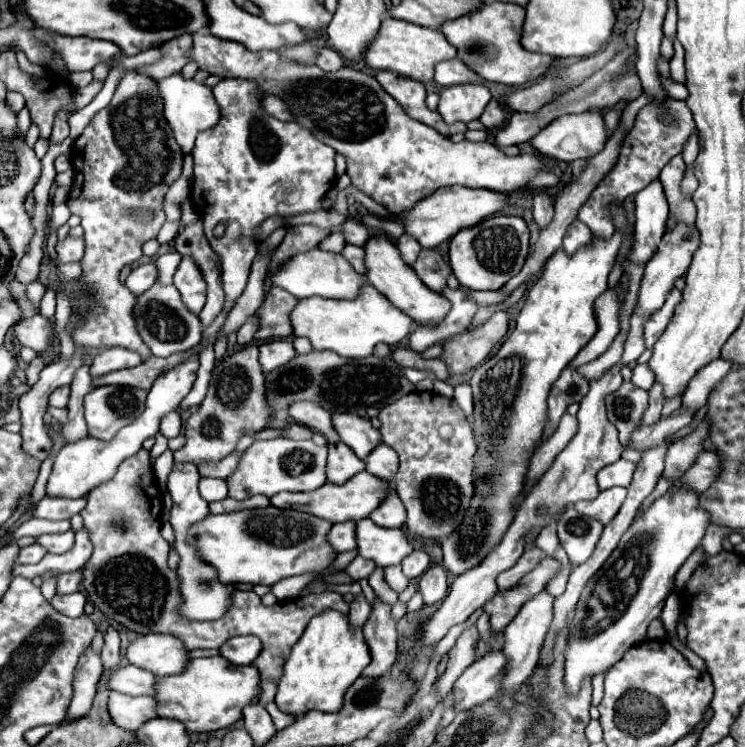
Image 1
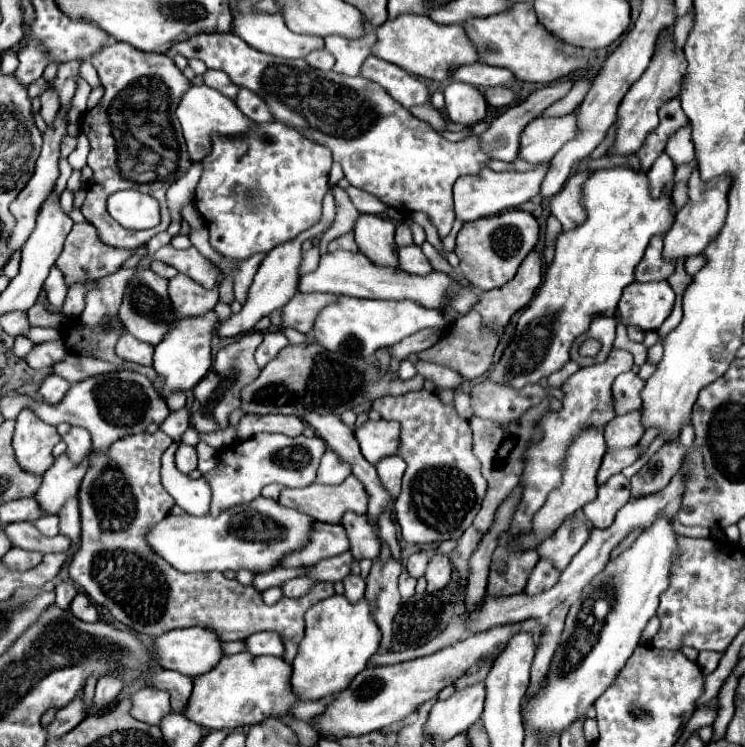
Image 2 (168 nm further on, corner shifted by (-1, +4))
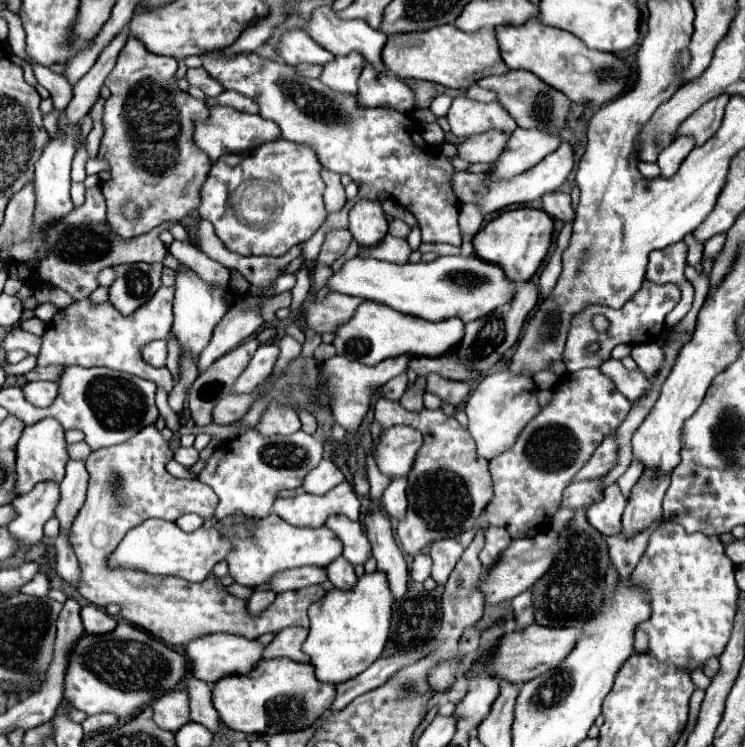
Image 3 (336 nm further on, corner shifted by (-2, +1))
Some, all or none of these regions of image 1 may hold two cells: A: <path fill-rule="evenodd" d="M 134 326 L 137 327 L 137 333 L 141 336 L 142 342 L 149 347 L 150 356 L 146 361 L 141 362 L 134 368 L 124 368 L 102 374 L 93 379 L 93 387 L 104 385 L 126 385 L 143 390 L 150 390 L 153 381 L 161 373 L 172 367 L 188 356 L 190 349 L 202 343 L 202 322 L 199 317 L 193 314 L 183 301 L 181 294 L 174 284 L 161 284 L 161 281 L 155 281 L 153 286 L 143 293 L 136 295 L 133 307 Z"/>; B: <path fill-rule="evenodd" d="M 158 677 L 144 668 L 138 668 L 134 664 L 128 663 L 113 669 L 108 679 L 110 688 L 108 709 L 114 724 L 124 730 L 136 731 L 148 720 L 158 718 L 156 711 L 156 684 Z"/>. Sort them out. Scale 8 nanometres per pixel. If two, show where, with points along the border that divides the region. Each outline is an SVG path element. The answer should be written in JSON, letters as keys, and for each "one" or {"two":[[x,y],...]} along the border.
{"A":{"two":[[186,353],[175,352],[165,357],[152,355]]},"B":{"two":[[110,691],[114,689],[130,695],[143,694],[153,697]]}}

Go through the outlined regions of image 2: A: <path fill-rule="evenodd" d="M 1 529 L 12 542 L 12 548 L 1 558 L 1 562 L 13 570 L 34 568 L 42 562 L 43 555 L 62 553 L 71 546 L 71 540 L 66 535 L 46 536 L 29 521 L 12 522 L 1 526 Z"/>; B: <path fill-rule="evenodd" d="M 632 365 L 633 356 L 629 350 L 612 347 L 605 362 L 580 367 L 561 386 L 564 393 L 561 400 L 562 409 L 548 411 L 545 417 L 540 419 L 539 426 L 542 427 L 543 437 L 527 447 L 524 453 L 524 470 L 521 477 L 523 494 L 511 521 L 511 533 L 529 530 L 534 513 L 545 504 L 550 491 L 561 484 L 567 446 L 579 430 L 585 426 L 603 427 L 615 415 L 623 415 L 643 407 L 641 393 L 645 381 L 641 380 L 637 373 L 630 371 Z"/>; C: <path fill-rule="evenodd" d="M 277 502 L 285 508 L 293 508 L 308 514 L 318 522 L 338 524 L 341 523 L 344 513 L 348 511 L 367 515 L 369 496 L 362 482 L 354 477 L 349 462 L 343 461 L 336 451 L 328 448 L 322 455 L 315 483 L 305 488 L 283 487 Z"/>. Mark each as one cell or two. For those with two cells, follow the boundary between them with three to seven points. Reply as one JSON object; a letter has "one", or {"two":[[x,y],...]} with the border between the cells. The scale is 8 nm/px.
{"A":{"two":[[12,547],[16,546],[35,550],[43,554]]},"B":{"two":[[629,371],[622,372],[610,386],[612,407],[615,414]]},"C":{"two":[[352,475],[348,475],[342,481],[335,484],[315,483]]}}

